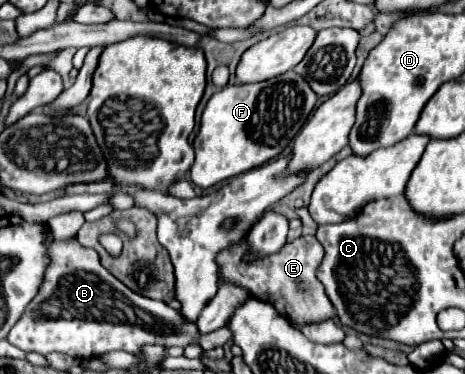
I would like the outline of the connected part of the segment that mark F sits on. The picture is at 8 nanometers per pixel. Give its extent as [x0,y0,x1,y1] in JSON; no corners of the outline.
[190,70,318,188]

